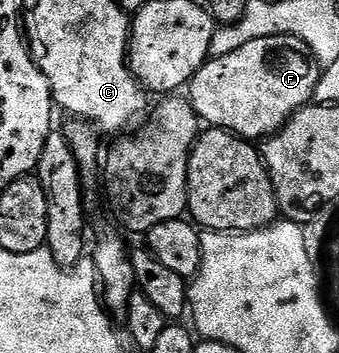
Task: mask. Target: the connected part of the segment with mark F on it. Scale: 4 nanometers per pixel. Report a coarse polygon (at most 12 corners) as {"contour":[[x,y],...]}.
{"contour":[[293,36],[249,40],[191,77],[208,127],[266,140],[315,97]]}

